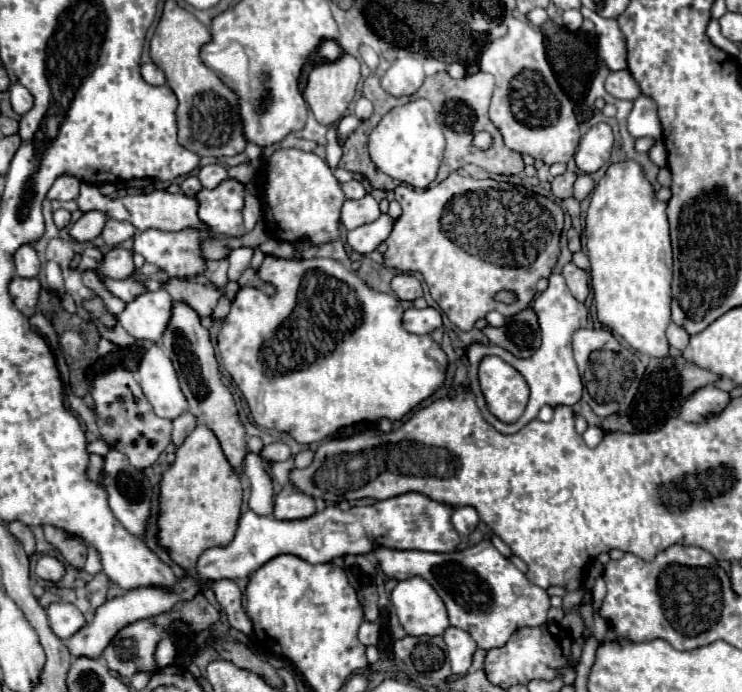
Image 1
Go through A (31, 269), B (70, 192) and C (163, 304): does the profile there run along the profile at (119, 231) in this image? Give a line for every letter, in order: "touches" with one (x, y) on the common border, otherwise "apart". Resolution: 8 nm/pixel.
A: apart
B: apart
C: apart

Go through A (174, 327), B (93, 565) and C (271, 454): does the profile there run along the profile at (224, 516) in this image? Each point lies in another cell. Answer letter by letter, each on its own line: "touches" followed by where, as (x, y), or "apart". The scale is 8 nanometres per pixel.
A: touches (220, 446)
B: apart
C: apart

